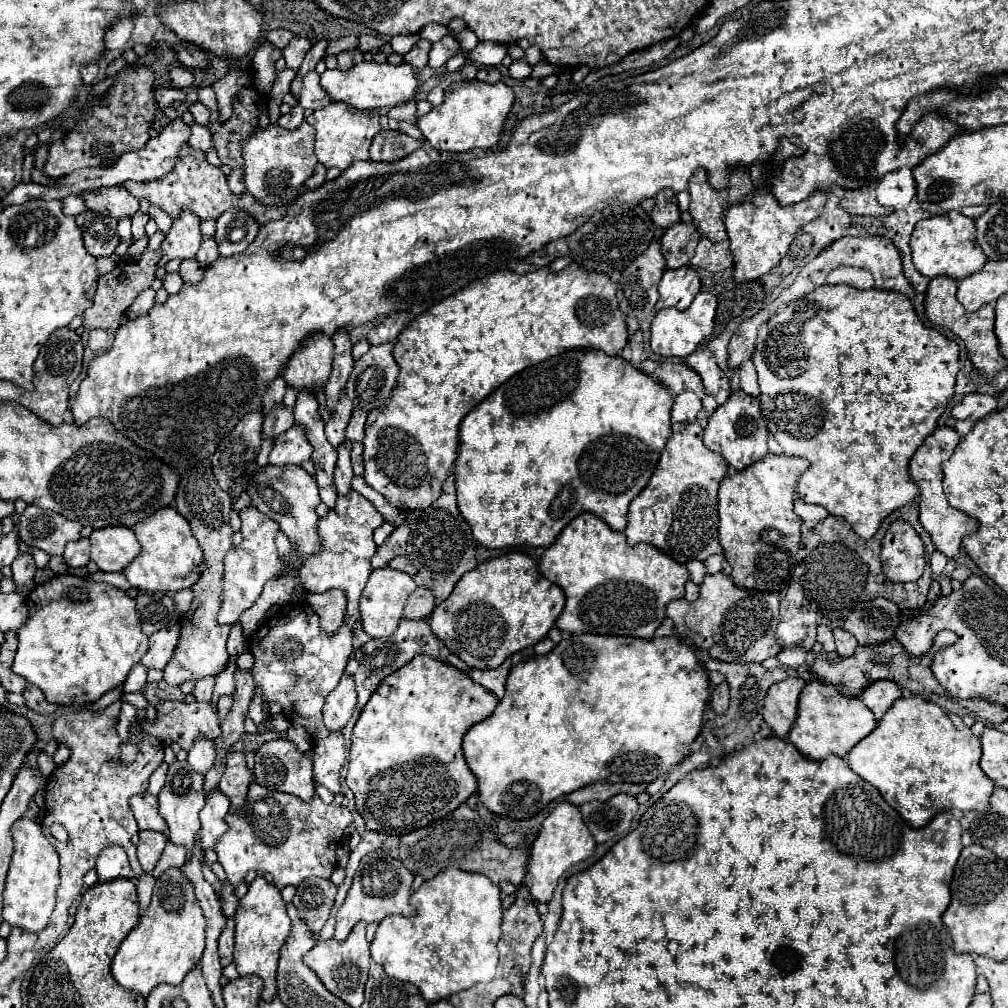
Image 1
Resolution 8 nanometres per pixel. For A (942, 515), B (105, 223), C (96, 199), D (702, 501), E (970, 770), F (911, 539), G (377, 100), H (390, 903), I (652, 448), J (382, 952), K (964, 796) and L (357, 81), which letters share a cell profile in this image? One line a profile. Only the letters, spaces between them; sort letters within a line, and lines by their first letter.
A
B
C
D
E K
F
G L
H
I
J

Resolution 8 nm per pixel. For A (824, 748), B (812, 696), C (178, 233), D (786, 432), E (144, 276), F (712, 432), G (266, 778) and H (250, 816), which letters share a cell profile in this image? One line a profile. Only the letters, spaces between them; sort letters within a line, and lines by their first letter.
A B
C
D
E
F
G
H

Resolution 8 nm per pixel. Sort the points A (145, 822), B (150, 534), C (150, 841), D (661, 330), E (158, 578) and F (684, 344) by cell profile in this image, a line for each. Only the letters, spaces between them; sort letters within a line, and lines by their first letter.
A
B E
C
D F

